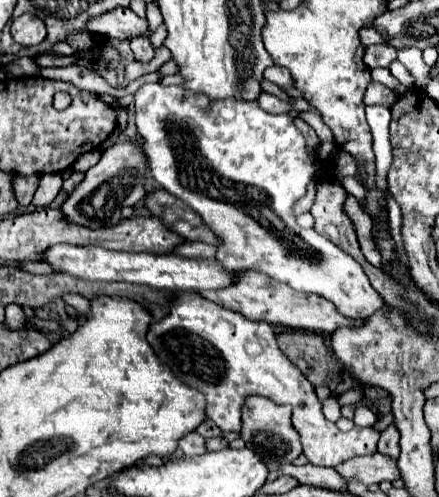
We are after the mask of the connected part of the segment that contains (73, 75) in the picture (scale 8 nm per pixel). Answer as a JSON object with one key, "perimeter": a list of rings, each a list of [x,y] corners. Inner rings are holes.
{"perimeter":[[[75,64],[61,68],[43,68],[39,72],[38,77],[70,82],[78,89],[98,94],[110,94],[117,98],[133,95],[143,83],[147,83],[147,81],[151,81],[151,79],[153,79],[153,81],[161,81],[161,73],[153,71],[153,73],[147,73],[147,75],[139,77],[139,79],[135,79],[131,85],[117,89],[109,85],[104,78],[94,72]]]}

